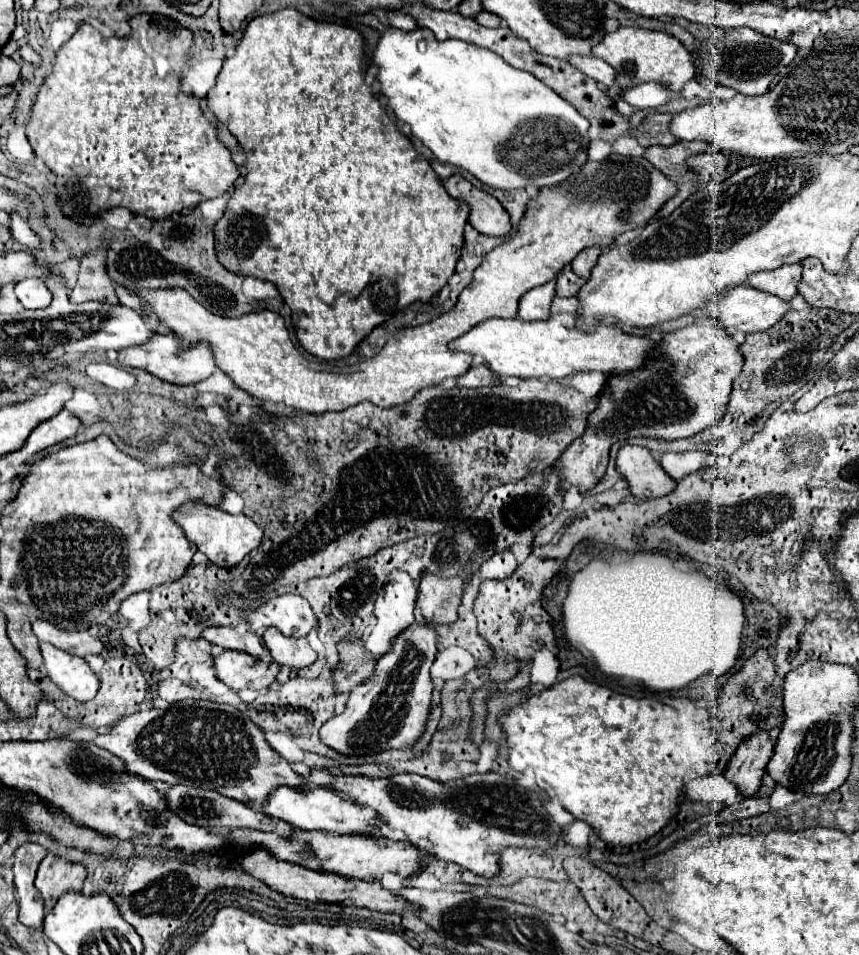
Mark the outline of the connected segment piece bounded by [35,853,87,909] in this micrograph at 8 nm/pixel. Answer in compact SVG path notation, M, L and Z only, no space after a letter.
M47 853L47 857L39 865L35 885L45 897L45 907L51 909L65 891L71 891L71 889L81 891L85 877L87 877L85 865L71 863L63 857L55 857Z

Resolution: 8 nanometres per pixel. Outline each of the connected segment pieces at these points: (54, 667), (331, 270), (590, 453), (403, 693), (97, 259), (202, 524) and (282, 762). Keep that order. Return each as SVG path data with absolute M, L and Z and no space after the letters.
M41 643L41 655L45 659L47 675L69 697L77 701L89 701L97 695L99 679L85 659L61 651L49 643Z
M283 9L277 13L255 17L245 33L241 43L235 49L231 59L225 59L217 85L207 95L207 107L217 117L217 123L227 125L229 133L239 141L245 151L245 183L239 185L223 213L223 217L215 223L215 253L219 263L239 275L251 275L263 281L271 281L285 305L289 305L293 315L293 327L301 347L319 357L319 359L345 359L355 347L379 325L383 325L391 315L401 311L403 307L419 301L429 301L435 297L441 287L447 285L449 277L455 273L455 265L459 261L459 251L463 247L463 227L467 225L469 207L457 199L451 199L443 189L439 177L431 169L429 161L415 151L411 141L403 137L395 123L381 109L379 101L373 97L371 87L363 83L363 37L343 25L313 21L301 15L295 9Z
M699 317L695 319L693 325L667 333L661 339L661 351L663 355L657 355L659 351L655 351L643 369L615 375L609 379L611 395L601 397L599 407L589 417L585 435L581 439L575 439L559 459L561 463L559 477L563 491L567 491L569 487L577 487L579 493L587 493L589 489L593 489L605 475L609 449L615 441L625 441L629 437L661 437L661 439L693 437L701 429L713 425L717 419L725 415L731 383L743 367L743 357L739 353L739 345L723 331L723 327L711 317Z
M411 625L395 641L393 649L377 659L373 675L367 683L357 685L349 693L347 707L341 715L331 717L319 737L327 747L341 755L375 755L385 749L409 749L425 733L433 683L429 677L431 663L437 655L437 633L433 627Z
M105 249L89 253L81 261L79 279L71 293L71 303L87 303L87 301L101 301L119 305L119 299L115 295L113 281L105 273Z
M189 503L185 507L179 507L173 511L173 521L183 529L185 537L195 543L197 551L201 551L211 563L219 567L233 567L237 565L245 555L249 555L253 549L259 547L263 531L251 523L249 517L245 515L229 515L221 511L219 507L209 507L201 503Z
M183 699L167 709L129 715L117 721L109 733L97 737L95 745L123 759L129 773L169 785L211 789L253 809L261 809L275 787L299 787L299 791L307 791L309 787L291 769L289 761L269 745L261 727L239 709L211 701Z

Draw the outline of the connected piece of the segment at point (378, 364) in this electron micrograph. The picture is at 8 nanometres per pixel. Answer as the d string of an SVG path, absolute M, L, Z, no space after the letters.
M611 155L599 163L587 161L579 173L569 175L559 185L539 189L539 195L529 199L515 237L485 255L473 273L473 281L461 291L455 309L425 325L401 329L387 341L379 355L343 373L321 371L321 363L299 355L279 313L257 311L229 319L213 315L183 289L137 291L135 295L145 305L143 313L157 315L161 325L183 339L183 347L195 341L207 343L217 367L229 375L239 389L261 401L283 403L295 411L313 415L345 411L361 401L377 407L397 407L411 401L421 389L469 371L473 355L451 351L447 347L449 341L465 335L489 317L513 319L523 293L553 281L585 247L607 247L625 231L647 225L675 193L675 183L643 157Z

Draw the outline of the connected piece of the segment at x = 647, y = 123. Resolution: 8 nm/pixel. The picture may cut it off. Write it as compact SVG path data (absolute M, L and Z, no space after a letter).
M651 113L645 117L643 125L637 129L637 139L643 147L649 145L673 145L677 143L677 139L671 135L669 131L669 123L671 123L673 115L671 113Z

